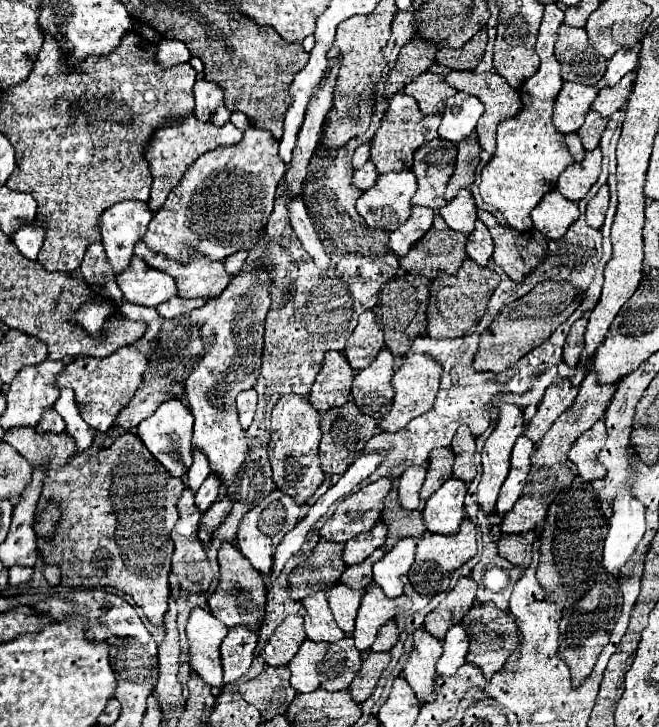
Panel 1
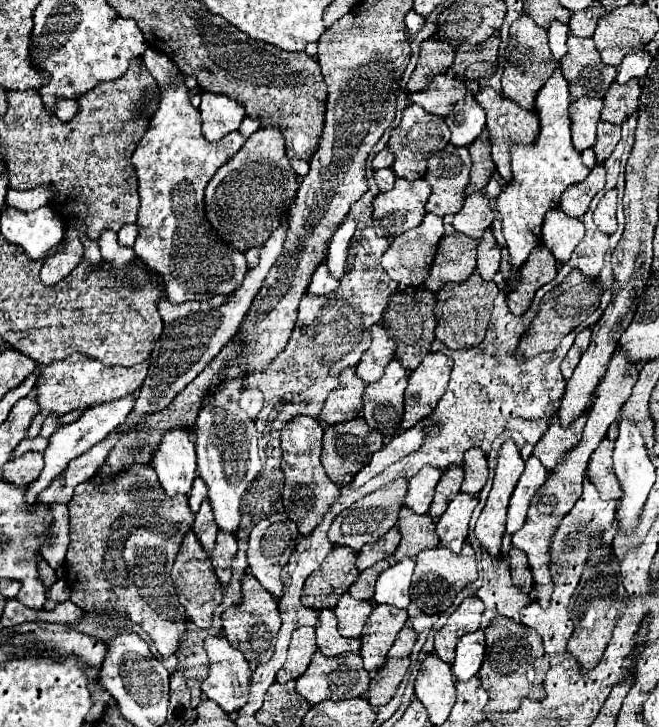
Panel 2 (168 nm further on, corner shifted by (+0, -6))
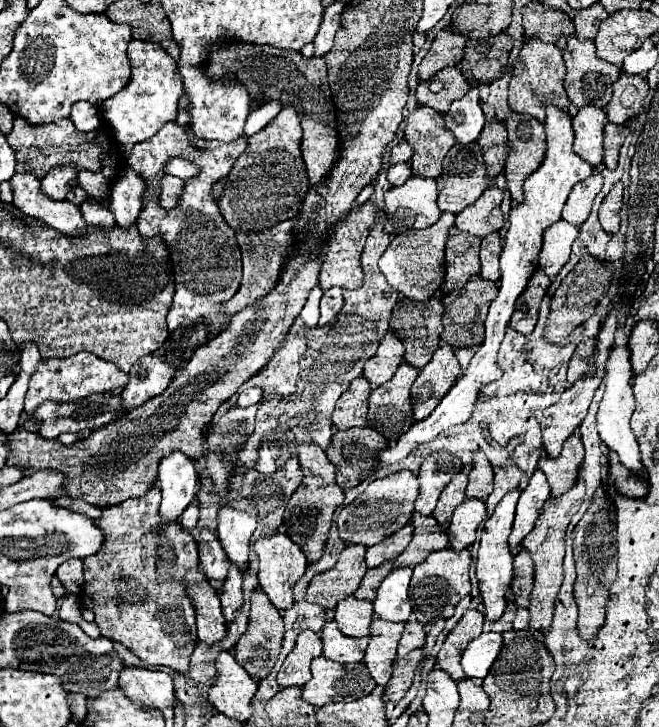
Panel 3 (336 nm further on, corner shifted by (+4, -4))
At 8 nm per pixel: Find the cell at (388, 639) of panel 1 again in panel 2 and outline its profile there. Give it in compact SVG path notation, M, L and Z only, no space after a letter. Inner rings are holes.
M403 627L397 633L397 639L389 649L389 657L407 657L411 653L411 647L413 647L415 639L417 639L417 635L413 633L413 629L411 627Z

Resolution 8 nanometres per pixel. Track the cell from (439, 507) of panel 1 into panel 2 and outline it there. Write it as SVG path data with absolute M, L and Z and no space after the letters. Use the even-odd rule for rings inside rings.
M463 491L457 493L453 501L449 501L445 513L437 521L437 535L441 545L449 547L453 553L461 551L461 545L469 529L469 519L475 507L477 507L477 497Z

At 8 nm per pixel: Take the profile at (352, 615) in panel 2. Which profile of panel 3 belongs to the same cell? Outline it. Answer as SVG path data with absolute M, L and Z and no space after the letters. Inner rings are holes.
M353 595L343 599L335 609L335 623L347 637L369 635L371 621L373 621L373 605L369 601L359 601Z

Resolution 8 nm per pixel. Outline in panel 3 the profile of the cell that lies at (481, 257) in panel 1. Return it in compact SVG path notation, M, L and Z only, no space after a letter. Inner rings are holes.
M491 233L481 241L481 277L489 281L497 281L501 277L499 271L499 255L501 255L501 237L499 233Z

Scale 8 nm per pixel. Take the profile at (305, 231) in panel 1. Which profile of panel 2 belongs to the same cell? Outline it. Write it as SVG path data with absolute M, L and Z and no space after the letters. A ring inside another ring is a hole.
M323 261L323 263L317 267L317 273L313 273L313 277L311 277L309 291L315 293L315 295L327 295L327 293L335 291L337 287L339 287L339 279L331 277L329 267L327 267L327 261Z

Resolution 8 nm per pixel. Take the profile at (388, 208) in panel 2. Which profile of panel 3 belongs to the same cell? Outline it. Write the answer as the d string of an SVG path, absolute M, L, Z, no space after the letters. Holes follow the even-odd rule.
M411 177L405 185L389 189L385 193L385 215L385 231L389 235L437 223L441 209L437 207L435 179Z

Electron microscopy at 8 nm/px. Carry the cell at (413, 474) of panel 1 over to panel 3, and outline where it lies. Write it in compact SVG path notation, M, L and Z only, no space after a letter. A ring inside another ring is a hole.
M437 453L429 455L421 469L419 469L419 481L421 481L421 493L415 501L415 511L421 515L431 515L441 491L449 485L449 479L463 471L463 463L459 463L457 457L447 457L445 461L437 457Z

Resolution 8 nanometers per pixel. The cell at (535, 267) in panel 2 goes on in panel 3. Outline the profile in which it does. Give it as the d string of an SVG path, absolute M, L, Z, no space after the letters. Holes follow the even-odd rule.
M537 271L531 277L527 289L515 303L515 313L509 323L515 331L519 331L523 335L529 335L533 331L533 327L537 325L537 319L539 319L539 305L545 297L549 285L551 285L551 279L545 275L545 271Z

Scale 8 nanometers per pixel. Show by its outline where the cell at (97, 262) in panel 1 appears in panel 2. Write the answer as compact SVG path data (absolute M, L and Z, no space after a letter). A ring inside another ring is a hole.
M85 239L83 241L83 247L85 247L85 259L87 263L91 265L99 265L101 263L101 253L99 253L99 245L91 239Z

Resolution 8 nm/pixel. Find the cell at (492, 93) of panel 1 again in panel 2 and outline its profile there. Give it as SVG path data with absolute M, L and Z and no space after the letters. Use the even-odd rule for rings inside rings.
M491 87L479 89L479 93L473 93L475 101L481 103L481 107L487 111L487 131L489 131L489 145L491 145L491 157L505 181L511 181L511 163L509 163L509 141L519 141L519 143L529 143L537 137L539 133L539 119L535 111L521 109L517 103L513 103L509 97L503 97Z

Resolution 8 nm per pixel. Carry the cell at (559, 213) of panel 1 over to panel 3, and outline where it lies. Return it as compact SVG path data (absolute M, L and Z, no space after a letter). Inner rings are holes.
M563 219L545 231L543 249L539 253L539 267L549 277L555 277L569 261L571 245L577 237L579 237L579 229Z

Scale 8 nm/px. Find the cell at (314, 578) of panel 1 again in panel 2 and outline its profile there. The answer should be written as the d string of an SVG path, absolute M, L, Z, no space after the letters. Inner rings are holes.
M335 547L321 563L321 569L307 577L303 587L303 605L313 609L333 609L359 575L355 559L357 553L353 553L353 549Z

